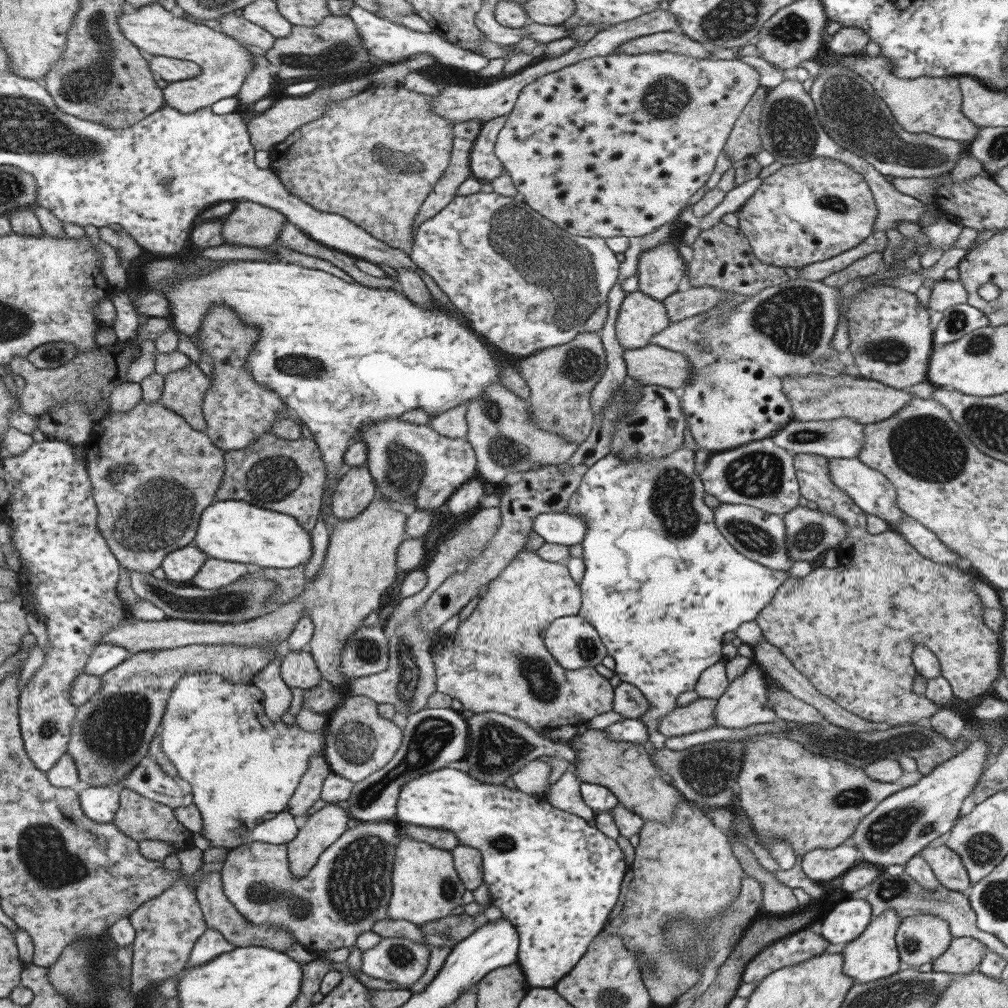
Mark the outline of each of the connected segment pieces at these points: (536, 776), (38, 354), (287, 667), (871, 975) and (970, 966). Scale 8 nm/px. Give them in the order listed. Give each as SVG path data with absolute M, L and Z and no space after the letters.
M530 760L524 764L517 772L511 776L517 790L528 794L529 796L537 795L543 797L543 789L549 780L551 767L549 763Z
M49 341L37 345L37 348L28 352L24 357L38 369L54 369L71 360L76 352L71 343L65 341Z
M284 650L279 670L280 677L288 687L304 690L323 685L319 669L308 652Z
M889 908L881 913L881 916L873 918L873 920L867 924L865 931L851 943L848 943L839 953L843 956L841 972L843 972L845 976L849 976L849 978L857 984L875 982L875 980L881 980L895 974L895 972L899 972L903 964L898 957L894 937L900 920L900 917L897 916L897 912L895 912L895 910L889 910Z
M951 938L947 951L931 962L932 971L948 973L950 976L973 973L985 955L985 950L985 946L977 940Z

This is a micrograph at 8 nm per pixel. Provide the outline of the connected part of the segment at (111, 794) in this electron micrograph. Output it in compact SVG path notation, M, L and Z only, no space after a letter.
M79 786L78 801L89 820L96 823L111 823L118 809L119 790L109 787Z

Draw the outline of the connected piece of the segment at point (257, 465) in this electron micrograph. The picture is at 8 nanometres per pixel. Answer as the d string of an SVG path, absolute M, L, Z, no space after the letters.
M265 433L243 450L223 453L222 459L224 472L215 492L215 501L241 500L256 508L287 514L310 534L320 512L326 479L321 451L315 442L303 437L282 440Z

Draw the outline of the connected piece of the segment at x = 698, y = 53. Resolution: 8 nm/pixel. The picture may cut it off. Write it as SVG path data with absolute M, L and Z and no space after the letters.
M678 31L648 34L622 42L615 53L638 55L652 52L671 52L673 54L692 55L695 58L708 58L708 47Z

